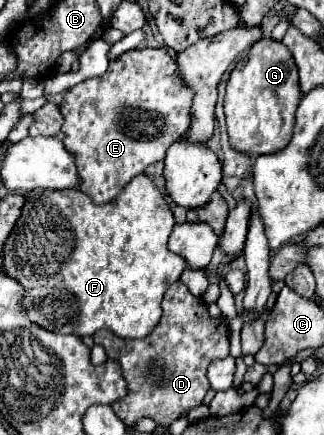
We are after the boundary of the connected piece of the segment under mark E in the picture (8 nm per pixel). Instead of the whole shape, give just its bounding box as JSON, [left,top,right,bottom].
[61,48,193,204]

